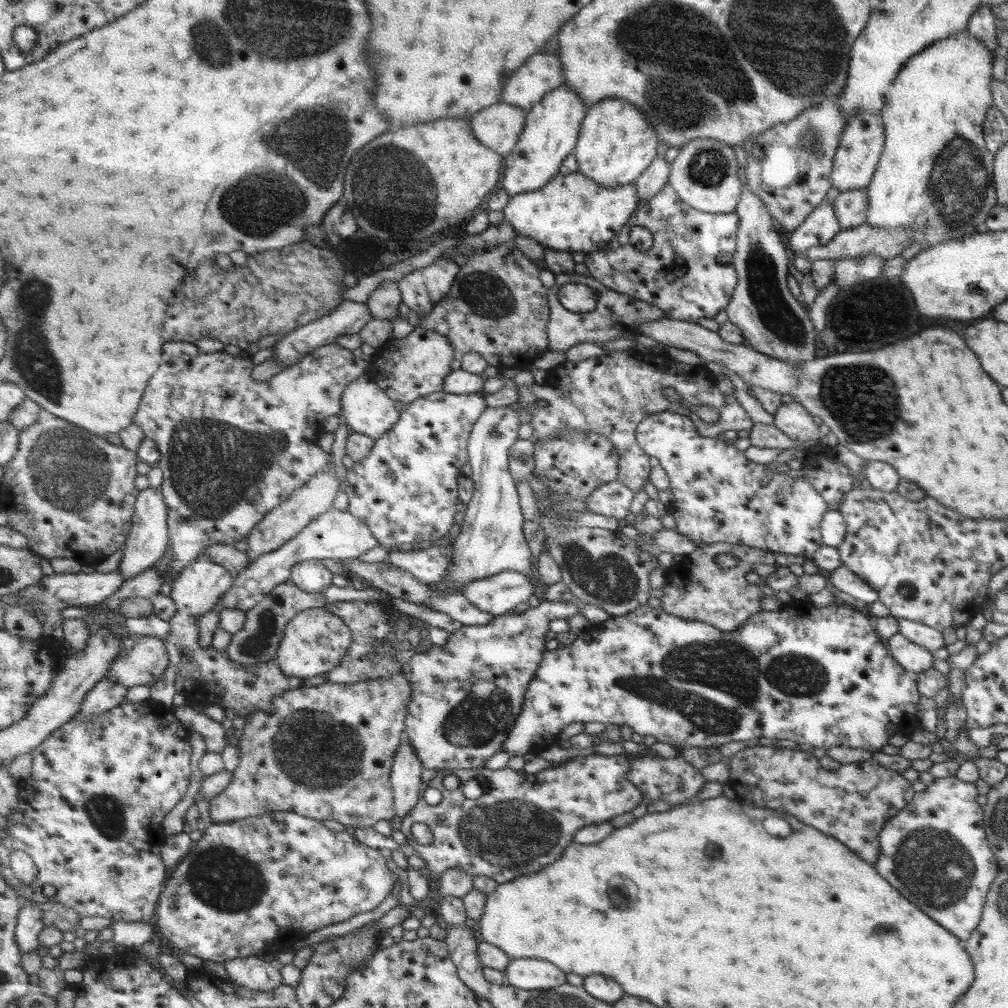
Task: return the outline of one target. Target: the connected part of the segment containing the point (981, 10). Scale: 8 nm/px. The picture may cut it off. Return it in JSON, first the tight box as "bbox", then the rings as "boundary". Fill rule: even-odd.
{"bbox":[967,2,998,60],"boundary":[[[983,2],[971,12],[967,22],[969,36],[975,38],[989,53],[993,60],[993,52],[998,48],[998,37],[994,25],[994,16],[990,7]]]}

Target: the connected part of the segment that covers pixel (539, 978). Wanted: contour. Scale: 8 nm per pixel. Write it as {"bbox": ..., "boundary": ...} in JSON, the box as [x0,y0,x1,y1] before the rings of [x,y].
{"bbox":[504,958,567,990],"boundary":[[[535,958],[512,959],[504,971],[509,984],[522,990],[557,989],[567,983],[567,973],[551,962]]]}

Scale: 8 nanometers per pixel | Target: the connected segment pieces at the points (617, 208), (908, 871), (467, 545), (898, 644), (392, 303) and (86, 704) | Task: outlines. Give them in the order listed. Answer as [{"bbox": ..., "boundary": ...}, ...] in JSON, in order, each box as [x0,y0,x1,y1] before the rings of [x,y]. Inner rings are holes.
[{"bbox":[503,171,641,254],"boundary":[[[578,171],[567,175],[560,173],[547,186],[543,186],[539,190],[514,195],[503,213],[507,222],[511,222],[515,226],[517,235],[533,238],[546,248],[586,254],[607,248],[609,242],[613,241],[619,231],[627,224],[629,216],[639,208],[640,202],[641,198],[639,198],[637,188],[633,184],[605,188]]]},{"bbox":[874,777,995,941],"boundary":[[[933,777],[931,784],[922,792],[914,792],[911,801],[883,824],[878,834],[879,855],[874,869],[885,878],[899,894],[903,894],[911,904],[919,906],[923,914],[939,922],[949,933],[963,941],[977,927],[981,917],[981,907],[985,901],[987,888],[995,877],[995,855],[991,853],[983,832],[982,806],[975,801],[978,793],[975,785],[957,777]]]},{"bbox":[432,406,532,597],"boundary":[[[511,406],[503,408],[488,407],[479,418],[468,442],[470,454],[469,464],[472,469],[471,478],[474,482],[474,493],[467,505],[467,513],[463,516],[461,531],[451,542],[453,548],[452,561],[449,565],[446,578],[436,586],[432,586],[432,592],[447,597],[448,595],[462,595],[465,588],[477,580],[482,580],[504,570],[516,570],[518,573],[531,576],[532,553],[524,533],[525,518],[522,514],[522,503],[518,485],[511,474],[509,457],[511,447],[519,440],[519,414],[518,409]]]},{"bbox":[887,633,933,675],"boundary":[[[895,633],[887,639],[887,651],[893,660],[911,675],[929,670],[933,666],[932,654],[909,642],[901,633]]]},{"bbox":[366,281,403,320],"boundary":[[[383,281],[370,294],[366,306],[370,309],[373,317],[379,320],[395,320],[400,316],[400,305],[403,296],[399,290],[399,284],[392,281]]]},{"bbox":[79,678,129,720],"boundary":[[[105,678],[98,682],[91,692],[87,693],[79,713],[91,720],[93,716],[111,712],[113,708],[123,704],[125,696],[129,694],[128,689],[123,684],[117,684],[117,682],[111,682],[109,678]]]}]

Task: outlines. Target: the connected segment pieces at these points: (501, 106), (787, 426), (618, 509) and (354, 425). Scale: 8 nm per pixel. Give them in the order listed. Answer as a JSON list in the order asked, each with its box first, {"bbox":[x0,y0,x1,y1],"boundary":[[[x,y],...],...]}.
[{"bbox":[468,103,527,157],"boundary":[[[499,103],[483,107],[468,120],[479,142],[506,157],[513,152],[525,130],[527,111],[511,104]]]},{"bbox":[772,401,821,441],"boundary":[[[781,401],[772,415],[773,426],[791,439],[818,441],[821,437],[812,416],[795,401]]]},{"bbox":[581,480,633,523],"boundary":[[[619,480],[605,483],[597,487],[581,507],[594,514],[612,516],[623,523],[630,514],[633,493]]]},{"bbox":[342,374,401,440],"boundary":[[[369,374],[351,382],[342,399],[343,411],[352,430],[373,440],[383,438],[383,434],[389,433],[401,418],[394,400],[373,382]]]}]

